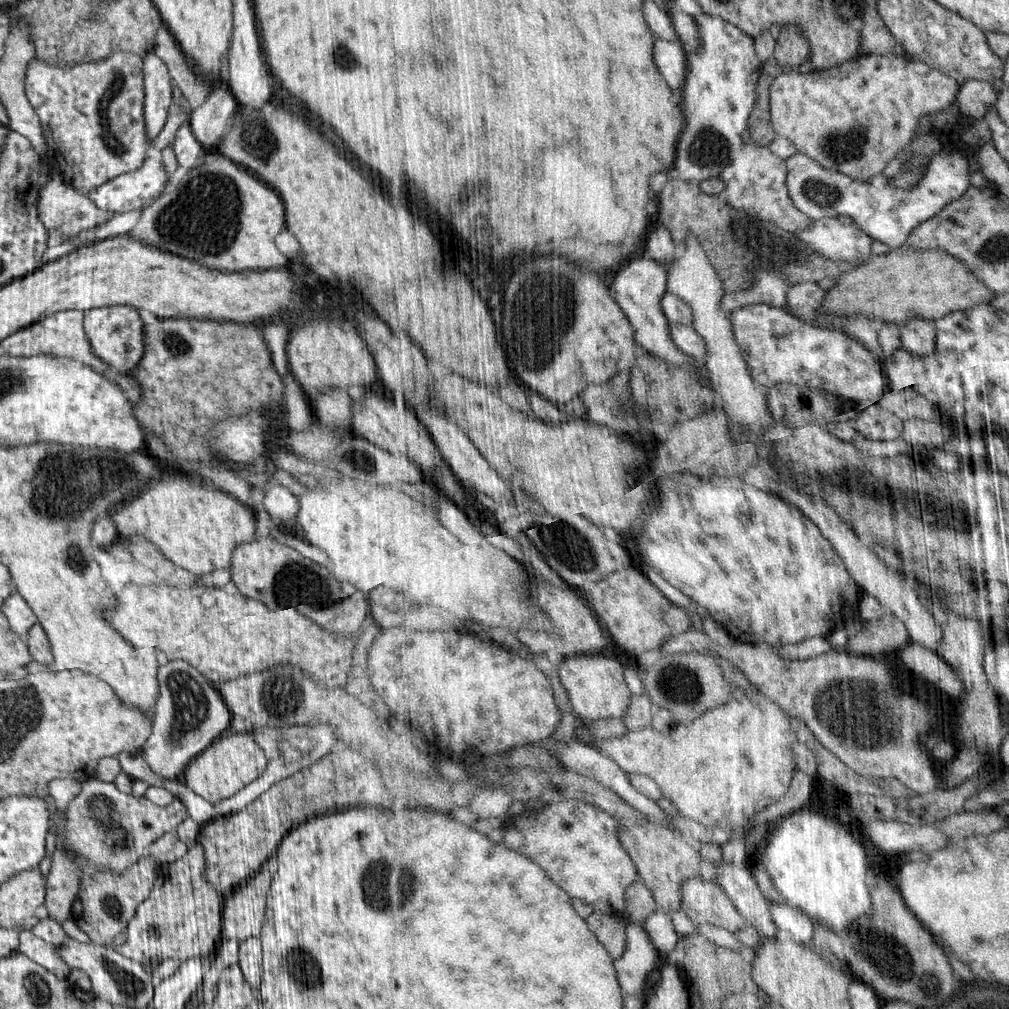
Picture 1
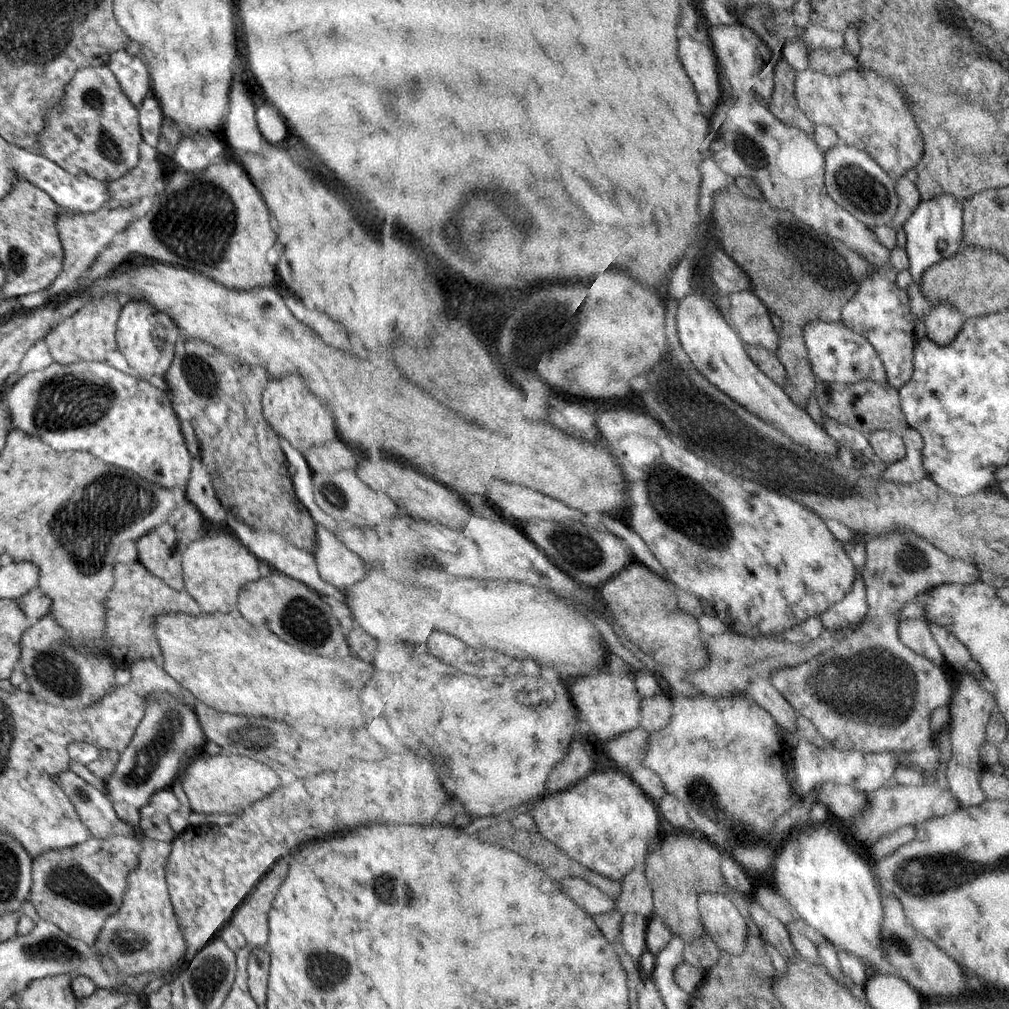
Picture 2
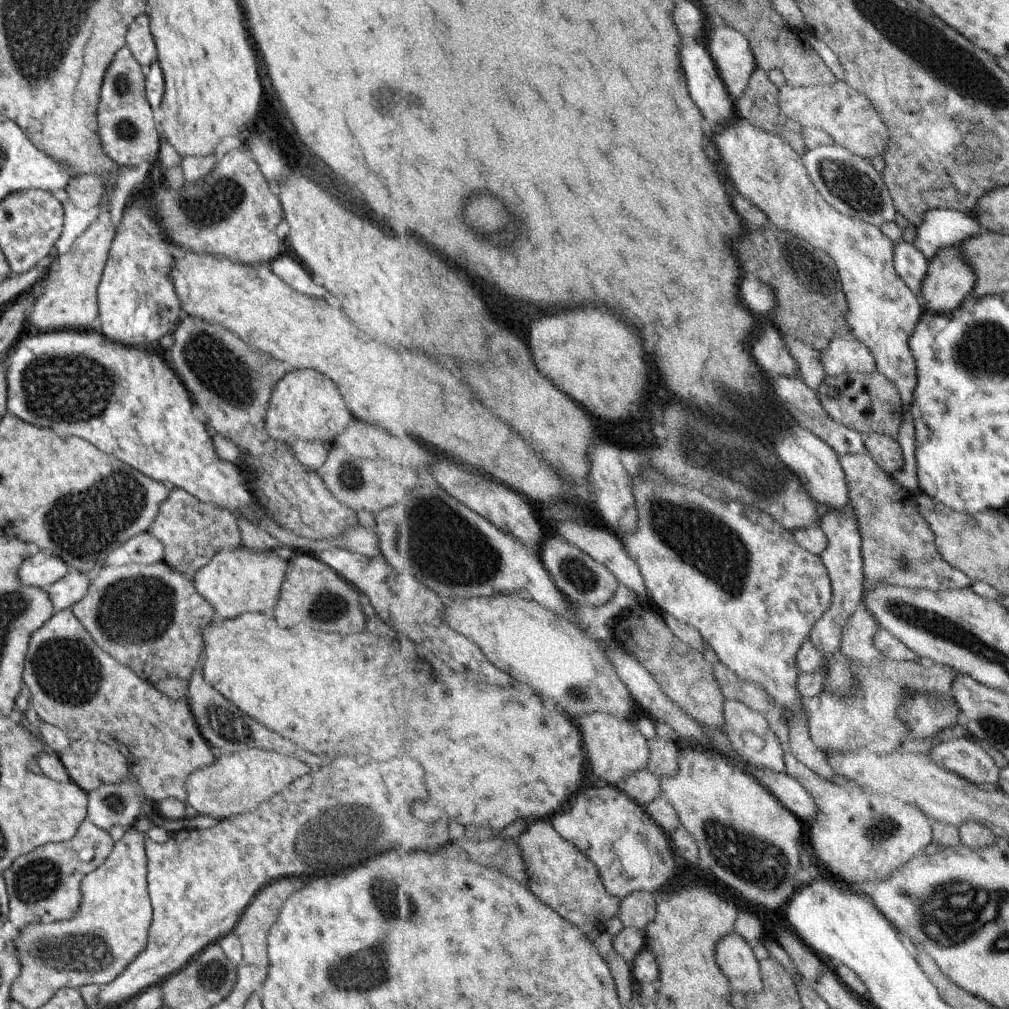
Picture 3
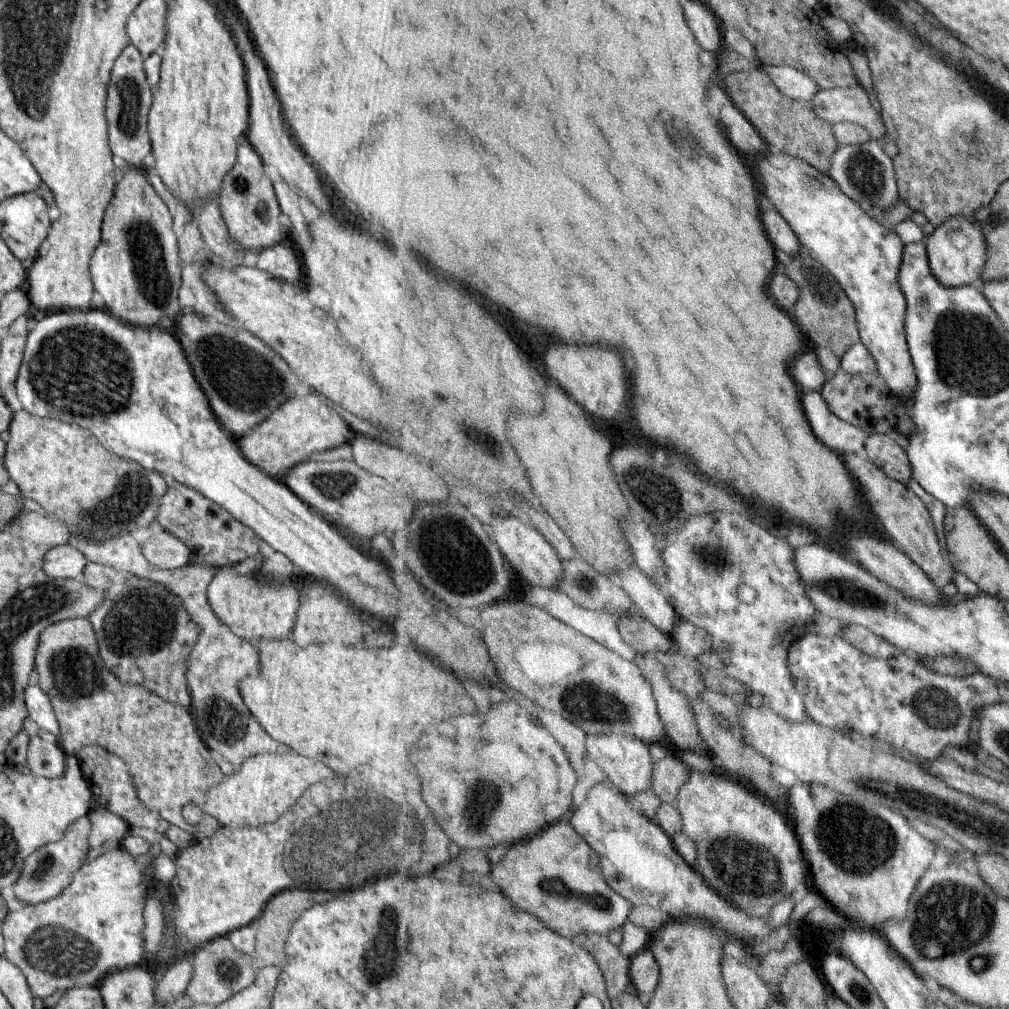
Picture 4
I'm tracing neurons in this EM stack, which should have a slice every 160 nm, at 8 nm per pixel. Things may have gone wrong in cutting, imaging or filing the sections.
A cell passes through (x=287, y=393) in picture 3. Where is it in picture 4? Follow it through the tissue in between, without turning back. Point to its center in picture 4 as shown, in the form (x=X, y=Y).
(x=299, y=427)

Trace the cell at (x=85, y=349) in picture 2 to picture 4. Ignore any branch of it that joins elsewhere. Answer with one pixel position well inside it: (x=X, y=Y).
(x=47, y=91)

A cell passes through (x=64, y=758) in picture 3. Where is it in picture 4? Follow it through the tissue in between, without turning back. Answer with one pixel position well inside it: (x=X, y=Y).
(x=107, y=777)

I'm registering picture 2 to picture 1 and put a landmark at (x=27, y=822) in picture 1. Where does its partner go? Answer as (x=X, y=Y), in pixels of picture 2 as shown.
(x=15, y=823)

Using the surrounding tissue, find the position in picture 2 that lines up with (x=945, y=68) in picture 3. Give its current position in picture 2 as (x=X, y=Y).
(x=960, y=62)

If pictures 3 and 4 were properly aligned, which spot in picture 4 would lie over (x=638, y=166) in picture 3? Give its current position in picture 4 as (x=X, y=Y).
(x=638, y=166)

